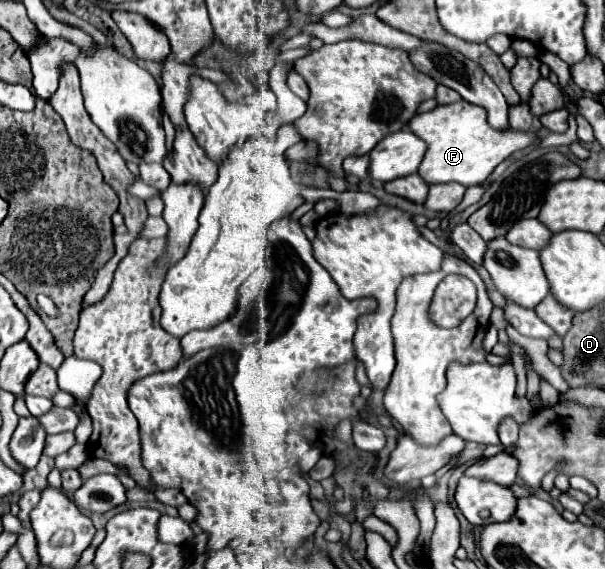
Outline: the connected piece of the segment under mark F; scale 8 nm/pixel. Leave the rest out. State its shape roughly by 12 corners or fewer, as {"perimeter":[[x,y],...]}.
{"perimeter":[[465,100],[413,116],[427,184],[485,182],[537,132],[493,130]]}

